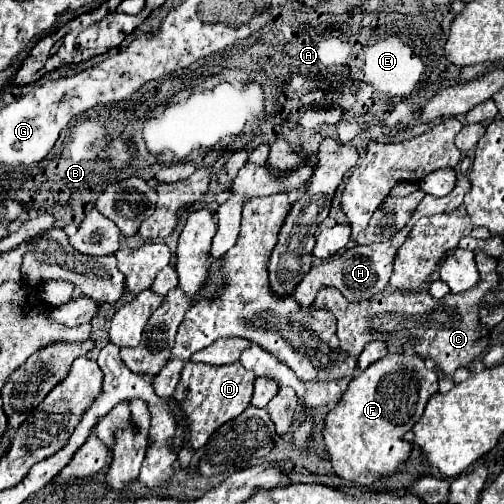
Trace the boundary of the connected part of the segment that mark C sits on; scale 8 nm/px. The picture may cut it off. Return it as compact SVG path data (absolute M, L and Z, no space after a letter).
M475 252L475 262L481 274L481 286L465 292L465 294L447 294L441 300L435 300L427 290L421 292L393 292L389 296L383 298L373 298L373 300L365 300L365 302L349 302L337 288L333 286L325 286L317 292L315 302L309 306L311 310L329 310L335 320L337 320L337 338L341 342L341 348L345 352L349 352L351 356L359 356L365 348L365 344L379 340L379 342L397 342L397 340L405 340L405 338L413 338L417 336L419 342L413 348L419 356L427 356L431 360L435 360L437 368L441 368L447 376L453 376L457 368L469 364L471 360L479 358L487 346L489 346L489 328L485 328L481 324L481 304L485 294L497 290L499 286L499 278L497 278L497 258L485 254L485 252Z

